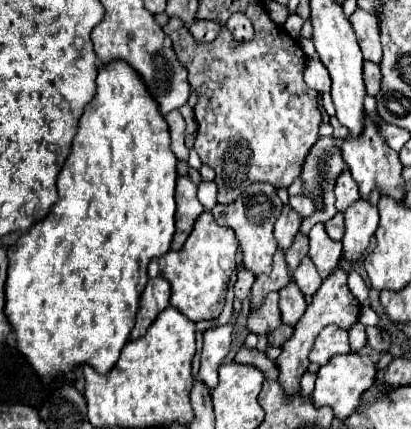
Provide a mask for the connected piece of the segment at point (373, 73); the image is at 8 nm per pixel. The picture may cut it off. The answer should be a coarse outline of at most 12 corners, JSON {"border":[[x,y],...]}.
{"border":[[364,63],[364,83],[368,95],[380,93],[380,67]]}

